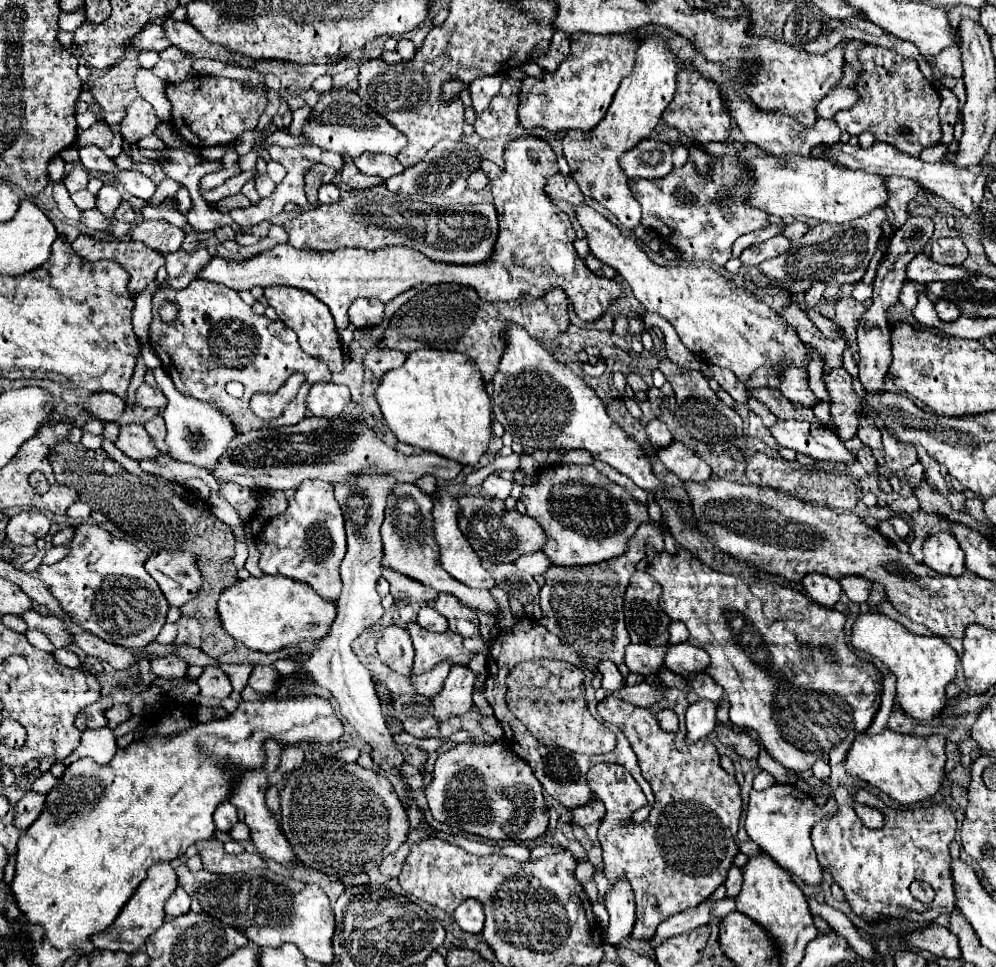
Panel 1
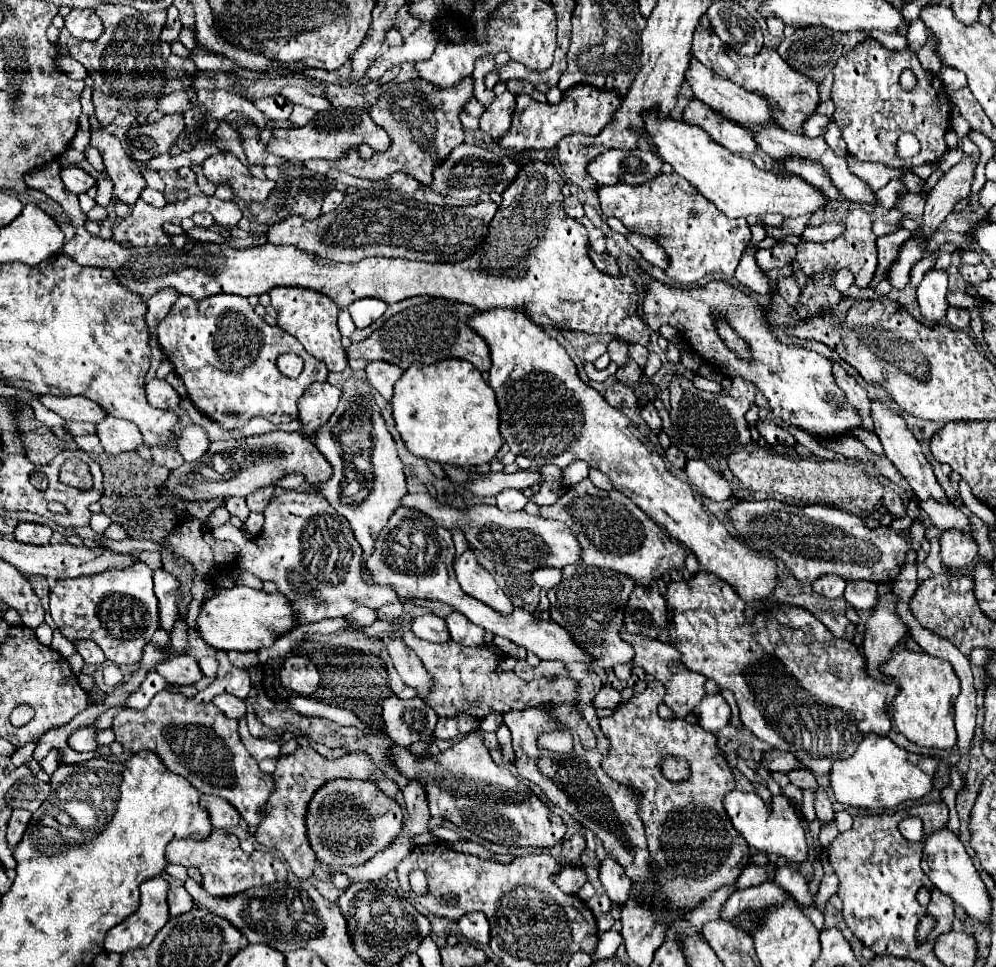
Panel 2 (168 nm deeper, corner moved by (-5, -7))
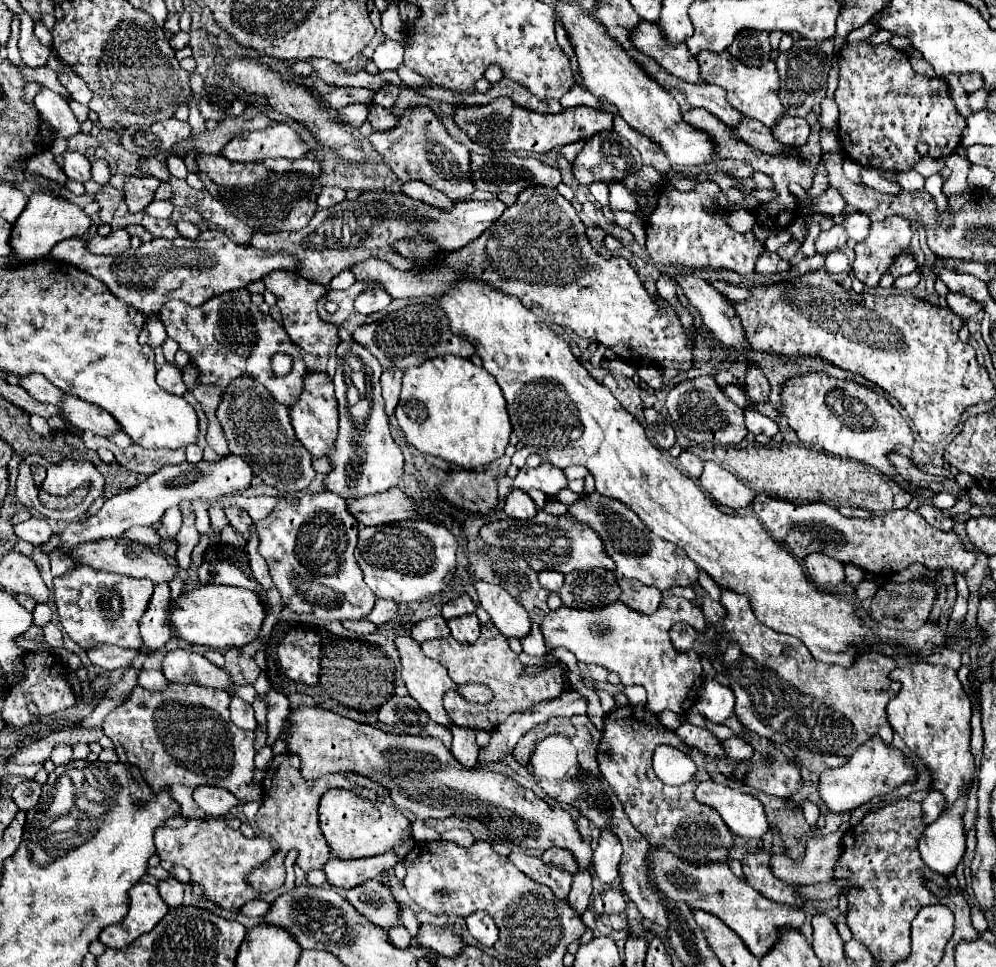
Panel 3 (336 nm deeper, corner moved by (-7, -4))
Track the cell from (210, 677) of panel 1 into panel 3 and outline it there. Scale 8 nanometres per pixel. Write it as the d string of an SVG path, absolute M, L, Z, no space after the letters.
M233 696L229 710L231 710L231 720L233 720L239 728L243 728L243 730L255 730L257 722L255 722L251 704L247 704L245 700Z

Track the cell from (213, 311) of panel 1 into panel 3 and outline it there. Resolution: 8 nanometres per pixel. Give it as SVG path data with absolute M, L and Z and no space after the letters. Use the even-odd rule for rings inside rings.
M245 288L219 294L207 300L207 304L195 308L179 300L171 300L161 308L159 316L165 324L167 336L173 338L181 350L189 352L191 362L201 370L199 384L217 384L225 390L231 380L249 376L261 382L275 396L275 400L287 408L299 400L303 376L307 372L299 348L289 340L281 324L277 324L269 314L261 314ZM277 352L293 358L293 370L285 376L277 376L271 370L271 356Z

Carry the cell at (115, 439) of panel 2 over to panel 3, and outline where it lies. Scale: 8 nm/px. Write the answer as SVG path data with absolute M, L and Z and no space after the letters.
M63 394L63 404L59 404L57 410L79 430L89 430L99 436L109 436L121 430L109 412L103 412L103 408L95 408L93 404L87 404L71 394Z

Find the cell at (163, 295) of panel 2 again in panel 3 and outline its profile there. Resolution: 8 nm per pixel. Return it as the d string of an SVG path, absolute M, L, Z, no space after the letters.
M149 316L141 334L139 334L139 344L147 344L151 348L157 348L163 344L165 338L167 338L167 332L163 328L163 322L155 316Z

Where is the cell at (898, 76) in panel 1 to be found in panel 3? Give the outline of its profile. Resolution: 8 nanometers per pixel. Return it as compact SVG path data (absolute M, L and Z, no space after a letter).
M867 42L847 44L841 52L841 70L839 86L835 90L835 100L839 106L839 140L843 152L857 164L867 168L877 168L885 172L905 172L913 168L915 162L923 158L921 148L925 146L929 154L951 154L959 142L963 128L967 126L965 118L957 112L955 102L951 100L949 86L943 78L927 78L917 74L907 56L899 50L893 50L889 42L879 46L869 46Z

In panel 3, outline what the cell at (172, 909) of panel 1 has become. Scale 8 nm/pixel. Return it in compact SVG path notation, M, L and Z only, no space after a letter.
M165 878L157 884L157 890L159 890L159 896L165 900L167 906L171 906L171 908L181 906L181 902L183 902L183 884L179 884L171 878Z

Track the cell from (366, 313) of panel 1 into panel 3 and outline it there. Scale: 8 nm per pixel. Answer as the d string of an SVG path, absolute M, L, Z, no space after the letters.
M369 290L369 292L363 292L355 300L355 308L361 314L373 314L373 312L379 312L379 310L387 308L391 304L391 300L393 298L385 290Z

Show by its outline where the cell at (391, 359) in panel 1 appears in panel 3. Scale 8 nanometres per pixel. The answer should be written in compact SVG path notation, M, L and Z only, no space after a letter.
M389 368L381 376L381 386L383 386L383 398L385 398L385 412L387 412L387 416L393 416L395 406L399 402L401 378L403 378L403 372L397 370L397 368Z

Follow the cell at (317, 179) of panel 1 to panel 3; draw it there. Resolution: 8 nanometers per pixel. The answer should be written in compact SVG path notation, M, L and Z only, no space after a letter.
M285 172L285 174L271 174L269 178L245 186L245 188L221 188L217 184L209 184L209 192L225 204L225 208L245 222L255 232L295 232L307 226L311 216L317 210L315 198L321 192L321 184L313 174L303 172Z

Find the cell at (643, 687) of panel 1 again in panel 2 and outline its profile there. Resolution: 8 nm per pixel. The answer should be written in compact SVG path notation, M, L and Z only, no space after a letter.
M603 687L595 695L595 701L593 701L595 707L609 707L609 709L615 709L619 703L621 703L621 695L619 695L619 691L615 691L611 687Z

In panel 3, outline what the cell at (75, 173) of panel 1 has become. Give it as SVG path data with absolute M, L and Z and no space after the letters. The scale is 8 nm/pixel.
M67 150L63 154L63 166L61 168L73 180L79 180L79 182L91 180L91 162L79 152L69 152Z

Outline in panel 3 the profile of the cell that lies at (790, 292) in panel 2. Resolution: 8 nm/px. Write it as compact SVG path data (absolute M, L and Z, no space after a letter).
M765 250L763 254L759 254L759 260L755 262L755 270L763 276L771 276L771 274L781 274L781 272L787 272L789 270L789 262L781 260L775 252L769 252Z

